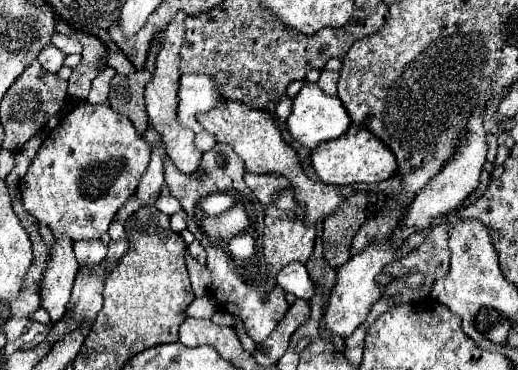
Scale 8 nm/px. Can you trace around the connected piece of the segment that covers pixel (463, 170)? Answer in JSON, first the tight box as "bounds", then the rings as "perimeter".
{"bounds":[402,110,486,232],"perimeter":[[[482,110],[470,114],[468,118],[468,132],[464,134],[462,144],[456,148],[456,154],[452,160],[444,164],[440,174],[422,190],[418,192],[416,200],[408,208],[408,216],[402,220],[404,226],[416,226],[416,232],[424,230],[430,226],[432,218],[436,216],[446,216],[448,212],[456,210],[464,198],[478,186],[478,178],[482,172],[482,166],[486,162],[486,132],[482,128]]]}

